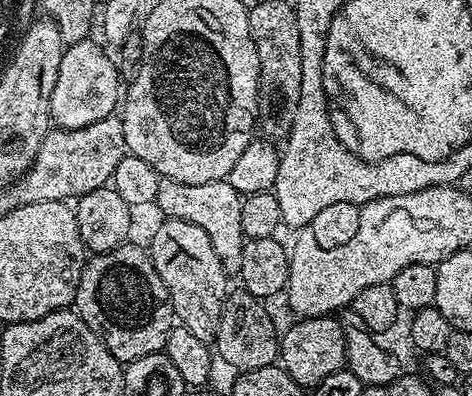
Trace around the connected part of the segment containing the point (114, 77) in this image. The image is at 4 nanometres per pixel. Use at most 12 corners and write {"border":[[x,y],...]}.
{"border":[[94,39],[66,45],[51,122],[88,127],[119,105],[115,58]]}

